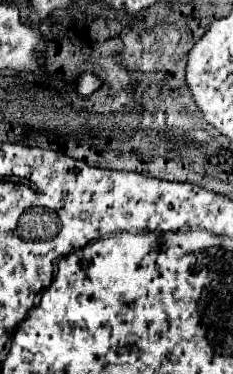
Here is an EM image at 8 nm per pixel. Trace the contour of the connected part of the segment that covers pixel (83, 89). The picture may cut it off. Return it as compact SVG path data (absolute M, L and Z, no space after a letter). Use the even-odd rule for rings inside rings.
M85 73L85 75L81 75L81 77L77 79L77 93L81 93L81 95L91 95L99 85L101 85L101 81L99 81L95 75Z

